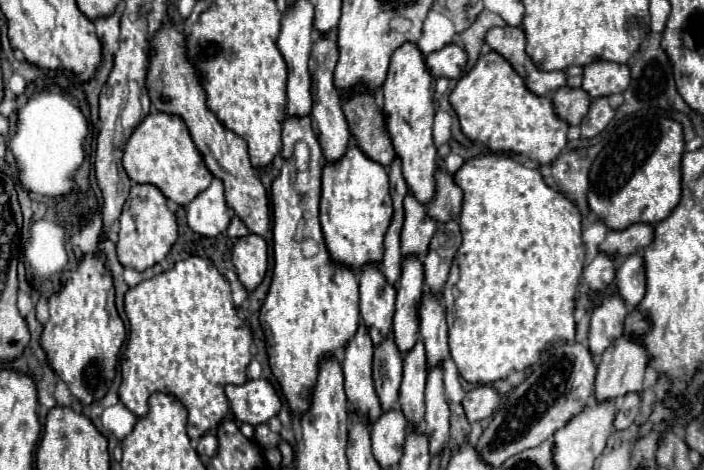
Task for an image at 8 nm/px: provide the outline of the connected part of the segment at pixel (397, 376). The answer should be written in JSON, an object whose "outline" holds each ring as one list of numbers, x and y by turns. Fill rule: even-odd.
{"outline":[[389,335,375,349,373,357,373,381,383,411,389,411,389,407,397,405,401,377,403,377,403,357,393,341,393,335]]}

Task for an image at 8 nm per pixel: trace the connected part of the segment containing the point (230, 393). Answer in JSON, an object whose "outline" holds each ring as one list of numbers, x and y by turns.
{"outline":[[265,379,247,381,243,385,227,385,225,395,237,421,253,427,267,423,281,409,281,399,273,385]]}

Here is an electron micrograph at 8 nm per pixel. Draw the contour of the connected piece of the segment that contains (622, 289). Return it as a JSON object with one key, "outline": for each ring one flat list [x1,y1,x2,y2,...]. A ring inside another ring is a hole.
{"outline":[[629,255,617,267,617,287,619,295,627,307,635,307,645,295,645,265,641,255]]}

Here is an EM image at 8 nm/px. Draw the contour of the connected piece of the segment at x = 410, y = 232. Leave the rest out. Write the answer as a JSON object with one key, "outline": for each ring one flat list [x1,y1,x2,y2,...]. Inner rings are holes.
{"outline":[[407,195,405,225,401,231,401,253,425,257,425,251,429,249,429,239,433,237,435,229,437,223,427,215,425,207,413,195]]}

